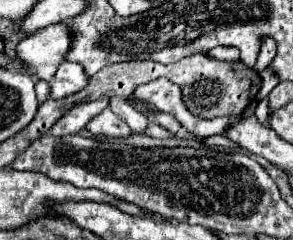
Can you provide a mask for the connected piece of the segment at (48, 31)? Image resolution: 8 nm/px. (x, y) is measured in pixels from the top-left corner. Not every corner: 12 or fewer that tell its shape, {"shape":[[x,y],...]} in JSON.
{"shape":[[47,26],[17,44],[41,80],[55,76],[71,48],[67,26]]}

